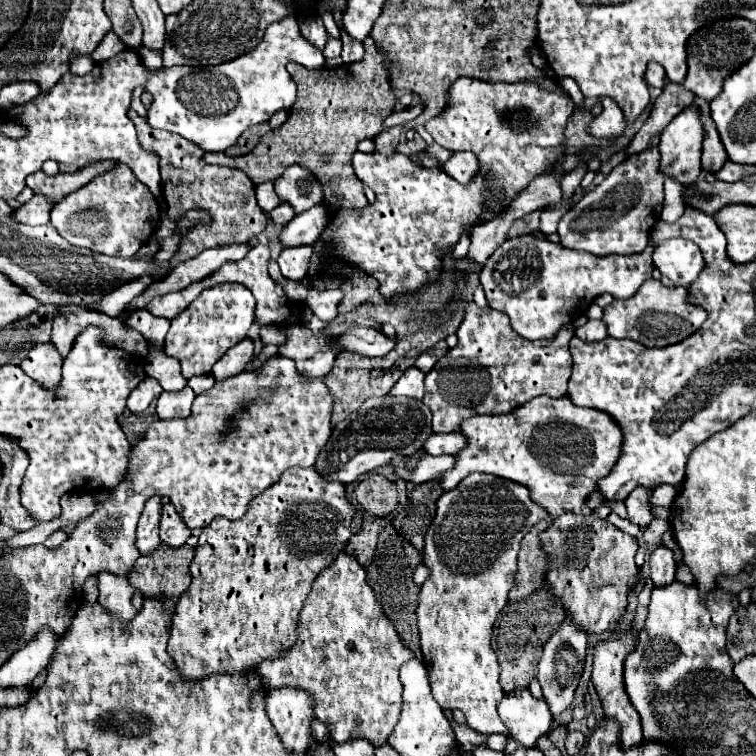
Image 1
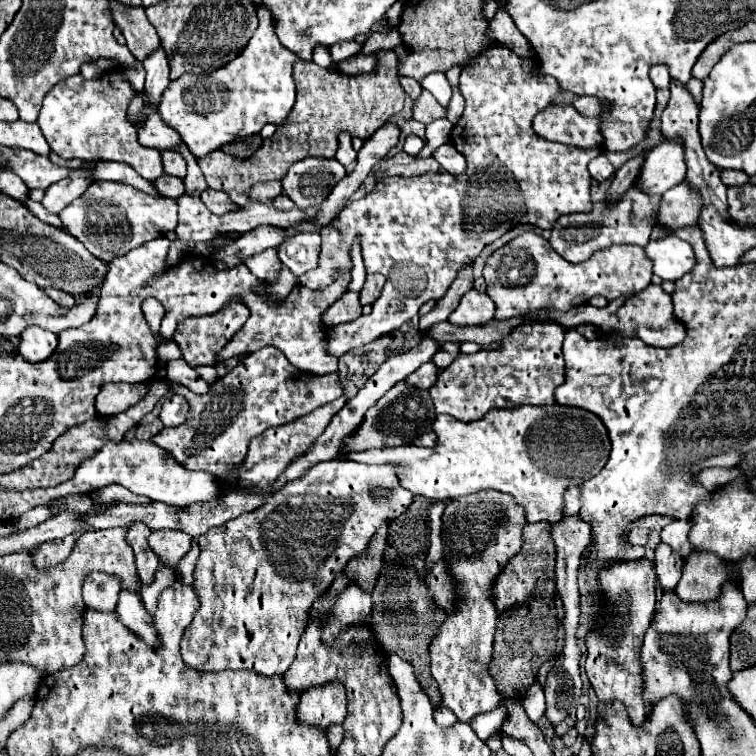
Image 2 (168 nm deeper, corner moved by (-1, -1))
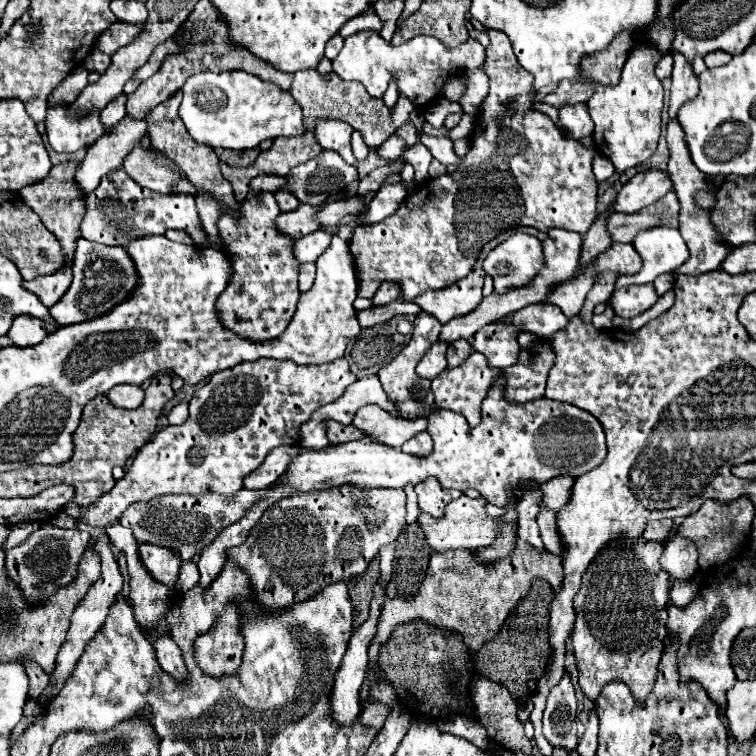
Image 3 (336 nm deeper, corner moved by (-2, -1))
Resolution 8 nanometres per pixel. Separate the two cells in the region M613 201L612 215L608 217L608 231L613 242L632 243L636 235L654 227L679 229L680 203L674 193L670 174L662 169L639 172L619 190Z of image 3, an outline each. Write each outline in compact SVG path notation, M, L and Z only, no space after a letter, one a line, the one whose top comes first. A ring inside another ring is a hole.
M662 169L639 172L619 190L613 201L613 212L636 213L673 191L670 174Z
M669 191L663 199L636 213L612 212L608 231L613 242L632 243L636 235L654 227L679 229L680 203L676 193Z

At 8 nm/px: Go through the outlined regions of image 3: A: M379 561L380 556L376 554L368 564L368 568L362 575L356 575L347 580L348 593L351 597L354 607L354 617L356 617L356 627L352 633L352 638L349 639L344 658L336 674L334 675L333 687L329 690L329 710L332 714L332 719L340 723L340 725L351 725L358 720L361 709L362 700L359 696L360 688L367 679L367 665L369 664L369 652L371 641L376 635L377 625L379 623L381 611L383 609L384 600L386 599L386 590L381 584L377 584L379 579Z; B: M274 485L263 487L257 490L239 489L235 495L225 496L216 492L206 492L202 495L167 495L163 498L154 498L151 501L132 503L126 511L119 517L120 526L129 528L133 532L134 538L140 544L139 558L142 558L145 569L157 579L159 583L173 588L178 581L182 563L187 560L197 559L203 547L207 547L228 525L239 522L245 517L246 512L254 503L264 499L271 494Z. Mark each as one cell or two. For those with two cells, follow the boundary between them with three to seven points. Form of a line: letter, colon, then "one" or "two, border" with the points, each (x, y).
A: two, border (376, 583), (373, 586), (367, 617), (357, 626)
B: two, border (140, 544), (149, 542), (151, 544), (168, 546), (179, 555), (182, 562)

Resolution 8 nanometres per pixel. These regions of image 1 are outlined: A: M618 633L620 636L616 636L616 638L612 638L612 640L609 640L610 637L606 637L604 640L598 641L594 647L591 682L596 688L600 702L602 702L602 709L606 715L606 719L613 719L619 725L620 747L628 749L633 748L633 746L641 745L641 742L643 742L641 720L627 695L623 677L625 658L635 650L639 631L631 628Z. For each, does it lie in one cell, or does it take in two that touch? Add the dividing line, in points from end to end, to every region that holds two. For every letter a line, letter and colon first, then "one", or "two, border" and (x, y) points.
A: one

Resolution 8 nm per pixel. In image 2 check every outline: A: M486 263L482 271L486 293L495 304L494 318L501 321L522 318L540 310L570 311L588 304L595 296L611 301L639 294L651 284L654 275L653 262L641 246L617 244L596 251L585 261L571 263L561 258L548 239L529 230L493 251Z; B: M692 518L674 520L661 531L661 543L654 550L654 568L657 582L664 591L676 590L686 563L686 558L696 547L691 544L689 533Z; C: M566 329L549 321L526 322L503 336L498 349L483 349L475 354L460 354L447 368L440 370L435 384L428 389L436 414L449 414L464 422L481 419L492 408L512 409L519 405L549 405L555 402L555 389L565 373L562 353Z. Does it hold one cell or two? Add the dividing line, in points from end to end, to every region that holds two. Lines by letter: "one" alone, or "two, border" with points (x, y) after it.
A: one
B: two, border (661, 542), (666, 542), (685, 558)
C: one

